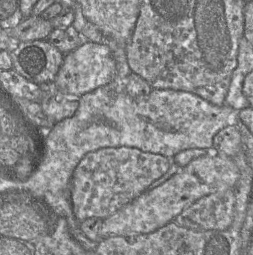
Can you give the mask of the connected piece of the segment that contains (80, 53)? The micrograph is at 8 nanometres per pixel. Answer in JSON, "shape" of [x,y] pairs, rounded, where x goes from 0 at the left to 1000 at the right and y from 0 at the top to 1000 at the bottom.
{"shape":[[[328,165],[257,212],[202,341],[269,376],[316,380],[431,329],[458,294],[458,243],[435,188],[379,165]]]}

